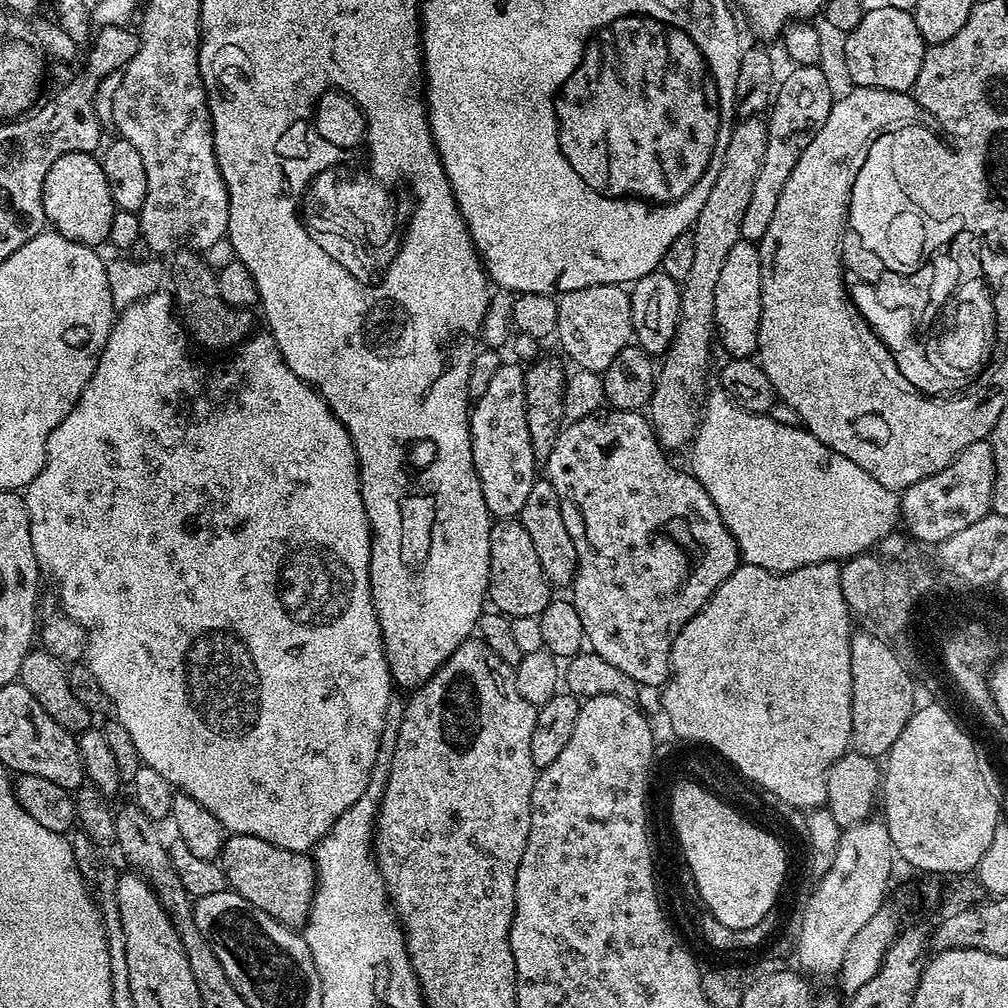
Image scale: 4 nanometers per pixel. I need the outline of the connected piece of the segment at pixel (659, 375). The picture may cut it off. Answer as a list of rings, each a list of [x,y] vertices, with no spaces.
[[[750,116],[741,119],[739,123],[733,127],[730,134],[730,146],[726,146],[726,158],[722,158],[722,170],[718,170],[718,182],[714,182],[714,186],[710,190],[710,195],[706,197],[706,202],[702,206],[702,210],[698,214],[694,227],[691,229],[690,235],[694,238],[694,263],[690,270],[690,274],[686,274],[686,278],[680,284],[680,321],[676,327],[676,333],[671,343],[668,344],[668,351],[663,353],[664,369],[662,367],[655,373],[655,384],[653,386],[652,399],[646,407],[647,415],[650,417],[652,428],[656,431],[656,439],[660,441],[660,447],[665,450],[671,448],[687,449],[689,445],[696,439],[696,430],[702,419],[702,405],[705,403],[706,397],[709,395],[708,389],[708,359],[712,356],[712,344],[714,348],[714,337],[716,335],[716,319],[714,318],[714,289],[718,287],[718,278],[722,274],[722,266],[726,263],[726,254],[730,254],[730,249],[741,240],[742,234],[742,218],[746,215],[746,205],[750,203],[750,194],[754,194],[754,182],[758,182],[758,170],[762,170],[762,158],[766,158],[766,140],[768,138],[768,125],[760,116]]]

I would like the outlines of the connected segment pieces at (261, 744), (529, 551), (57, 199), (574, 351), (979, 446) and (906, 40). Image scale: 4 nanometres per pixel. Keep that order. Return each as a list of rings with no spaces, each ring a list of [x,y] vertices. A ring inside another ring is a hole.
[[[164,290],[142,297],[140,301],[134,302],[115,317],[108,341],[98,358],[98,366],[90,382],[86,382],[70,414],[66,414],[66,418],[62,418],[62,422],[58,422],[58,426],[50,434],[46,442],[46,458],[42,470],[28,483],[23,493],[24,505],[28,508],[30,542],[34,546],[34,554],[36,561],[40,563],[41,573],[56,583],[56,592],[60,595],[61,606],[64,607],[61,608],[63,615],[74,618],[74,622],[82,625],[88,633],[86,653],[88,672],[96,679],[97,686],[108,695],[108,700],[116,711],[113,712],[115,719],[126,728],[131,741],[137,747],[141,765],[150,770],[158,770],[158,774],[162,774],[162,778],[166,778],[166,782],[170,782],[173,789],[206,806],[206,810],[210,810],[210,814],[218,818],[225,833],[262,838],[262,842],[282,846],[282,850],[308,852],[315,849],[320,839],[334,826],[334,822],[338,822],[338,818],[342,818],[342,814],[346,814],[346,810],[350,810],[350,806],[354,806],[354,802],[358,802],[358,798],[362,798],[362,794],[368,789],[372,767],[376,765],[376,757],[382,749],[380,739],[384,736],[384,719],[388,716],[388,703],[392,700],[392,692],[394,693],[392,676],[388,672],[388,659],[384,653],[384,639],[378,626],[368,577],[372,553],[372,528],[368,525],[366,506],[362,502],[358,458],[354,442],[344,423],[332,413],[330,406],[312,385],[298,378],[298,374],[294,374],[294,370],[286,366],[273,337],[271,340],[252,340],[252,344],[247,344],[244,352],[236,356],[236,360],[228,360],[228,364],[220,364],[220,368],[204,369],[196,368],[196,364],[188,364],[188,355],[180,350],[185,348],[185,340],[180,338],[184,331],[174,311],[173,297]]]
[[[516,518],[497,519],[490,530],[490,574],[488,575],[487,599],[491,607],[509,618],[513,616],[539,617],[540,612],[546,610],[546,606],[553,598],[554,589],[542,570],[542,562],[538,562],[538,554],[534,551],[534,541],[530,538],[530,534],[526,534],[526,526],[522,526]]]
[[[92,152],[62,154],[44,179],[44,218],[60,235],[79,244],[97,246],[107,241],[112,216],[118,211],[106,186],[106,174]]]
[[[599,284],[586,286],[582,290],[570,290],[557,299],[558,326],[555,339],[564,347],[563,355],[573,360],[577,369],[603,374],[622,349],[633,343],[632,335],[632,297],[629,289],[622,284]]]
[[[988,440],[970,442],[962,454],[950,462],[938,474],[930,474],[930,478],[922,478],[922,482],[914,482],[914,486],[903,489],[900,496],[900,515],[902,524],[907,535],[911,536],[916,542],[926,546],[939,546],[944,540],[949,540],[958,530],[966,530],[966,526],[974,526],[978,518],[989,515],[992,512],[992,491],[994,490],[994,478],[996,477],[996,467],[994,466],[994,450]]]
[[[887,6],[869,7],[862,22],[858,22],[858,26],[854,26],[854,30],[847,33],[843,40],[844,68],[855,87],[907,93],[915,89],[918,70],[922,70],[926,45],[913,13]]]

